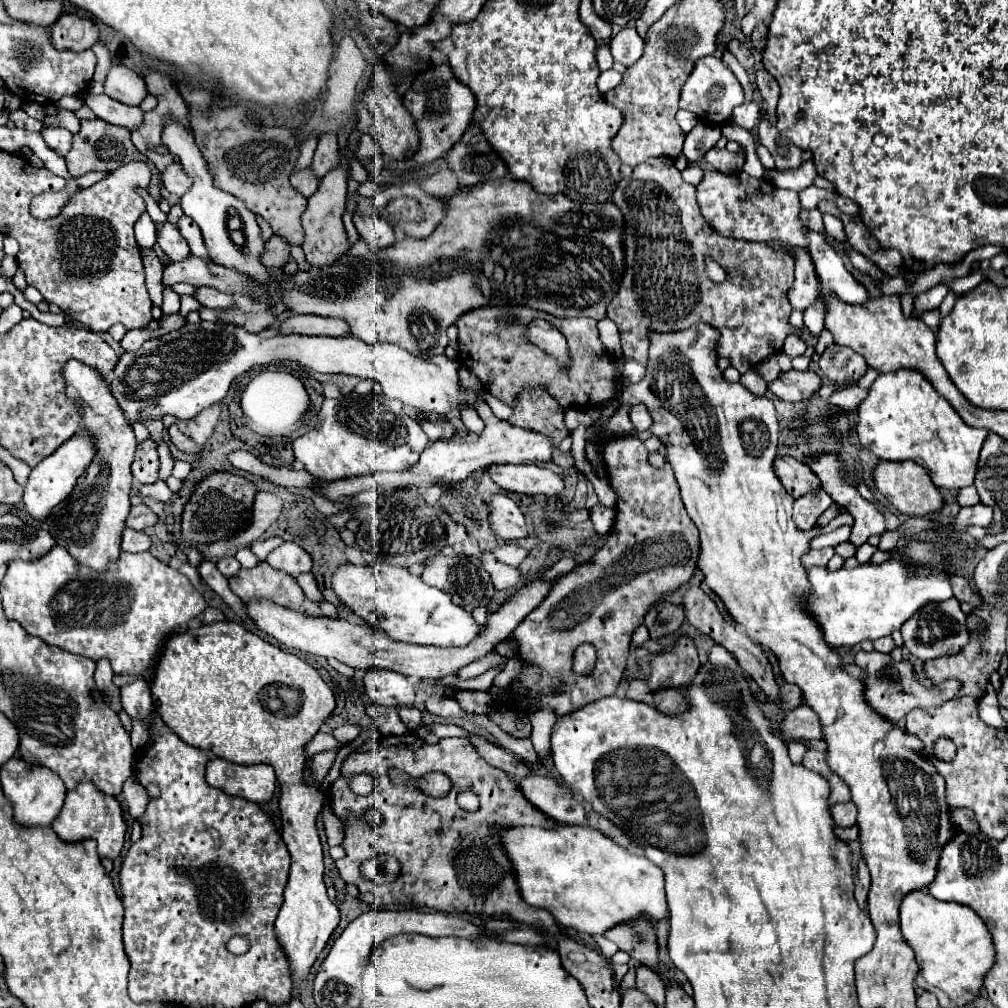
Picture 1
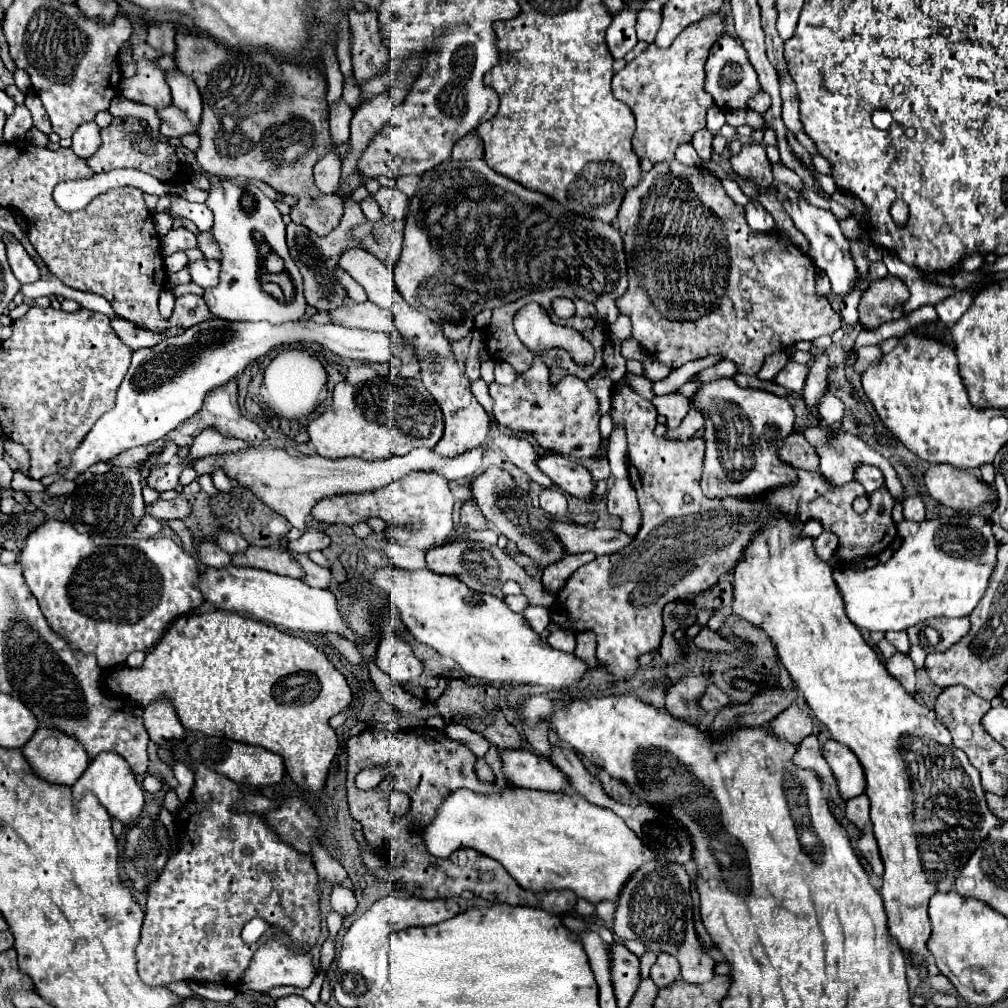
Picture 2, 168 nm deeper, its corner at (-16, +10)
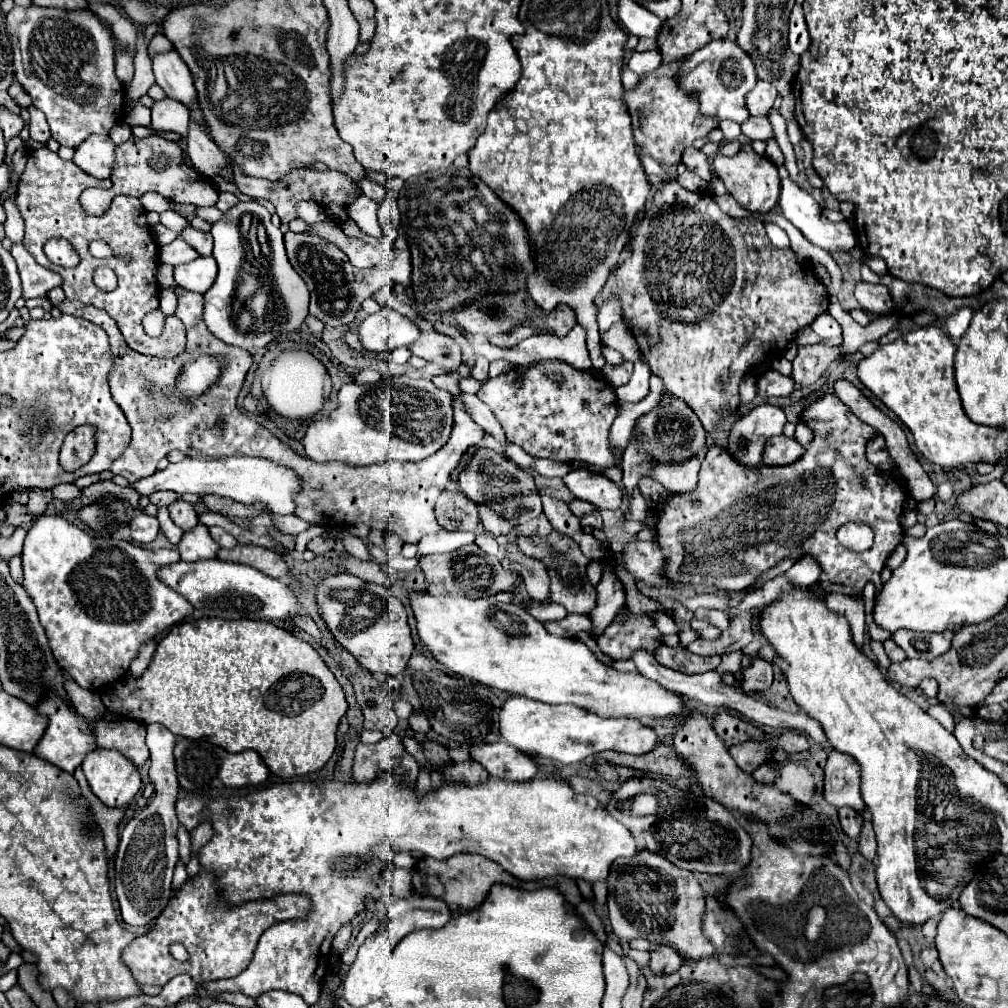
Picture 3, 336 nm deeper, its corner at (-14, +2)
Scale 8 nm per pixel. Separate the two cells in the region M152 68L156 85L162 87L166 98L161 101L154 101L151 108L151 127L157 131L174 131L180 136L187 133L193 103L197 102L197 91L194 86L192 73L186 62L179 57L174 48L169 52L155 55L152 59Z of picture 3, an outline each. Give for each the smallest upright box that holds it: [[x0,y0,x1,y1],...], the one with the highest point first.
[[151,48,197,111],[151,98,191,136]]

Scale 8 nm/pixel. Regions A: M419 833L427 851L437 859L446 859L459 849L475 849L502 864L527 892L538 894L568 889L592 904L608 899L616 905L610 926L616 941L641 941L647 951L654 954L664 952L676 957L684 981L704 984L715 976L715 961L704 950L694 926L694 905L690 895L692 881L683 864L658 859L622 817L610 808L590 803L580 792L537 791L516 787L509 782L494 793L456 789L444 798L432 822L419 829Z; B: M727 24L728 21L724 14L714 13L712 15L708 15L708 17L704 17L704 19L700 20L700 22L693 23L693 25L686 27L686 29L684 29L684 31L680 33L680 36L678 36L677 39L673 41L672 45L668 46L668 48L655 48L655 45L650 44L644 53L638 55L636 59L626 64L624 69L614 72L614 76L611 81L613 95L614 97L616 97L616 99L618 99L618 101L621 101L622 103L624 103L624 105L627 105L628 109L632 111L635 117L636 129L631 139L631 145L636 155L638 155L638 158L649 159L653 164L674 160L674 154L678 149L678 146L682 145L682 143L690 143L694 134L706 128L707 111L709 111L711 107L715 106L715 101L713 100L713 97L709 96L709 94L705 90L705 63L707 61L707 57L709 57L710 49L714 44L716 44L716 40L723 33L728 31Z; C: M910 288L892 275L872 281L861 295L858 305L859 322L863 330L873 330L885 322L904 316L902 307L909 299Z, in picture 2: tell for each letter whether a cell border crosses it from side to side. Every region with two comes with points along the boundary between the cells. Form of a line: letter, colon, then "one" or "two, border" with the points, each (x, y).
A: two, border (656, 858), (640, 866), (627, 879), (615, 903)
B: one
C: one

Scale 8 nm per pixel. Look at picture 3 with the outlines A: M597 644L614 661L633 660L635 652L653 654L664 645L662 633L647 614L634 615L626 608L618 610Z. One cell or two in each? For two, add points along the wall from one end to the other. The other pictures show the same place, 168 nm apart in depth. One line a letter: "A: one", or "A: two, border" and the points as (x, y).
A: one

